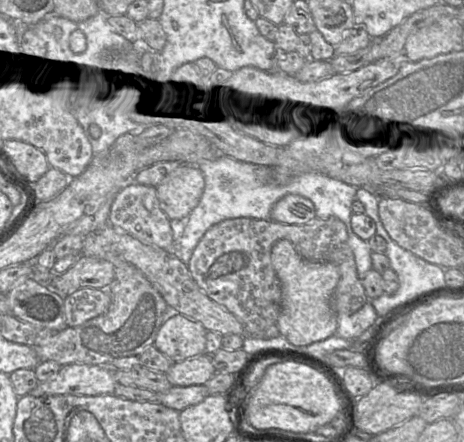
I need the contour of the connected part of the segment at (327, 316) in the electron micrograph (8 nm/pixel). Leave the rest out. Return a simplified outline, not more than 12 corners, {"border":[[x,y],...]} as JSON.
{"border":[[286,239],[271,261],[281,283],[280,336],[306,346],[336,334],[340,269]]}

